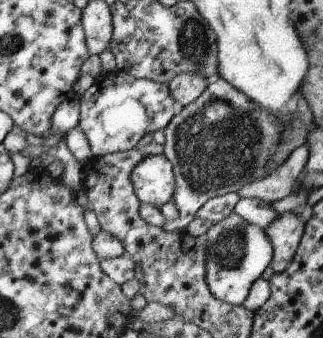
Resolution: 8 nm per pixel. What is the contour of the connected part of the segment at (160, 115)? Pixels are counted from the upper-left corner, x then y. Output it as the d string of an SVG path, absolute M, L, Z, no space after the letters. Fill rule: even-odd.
M119 71L96 75L94 83L78 99L79 119L75 126L84 134L92 156L128 152L146 133L163 131L174 116L174 101L168 89L166 83L132 78Z

